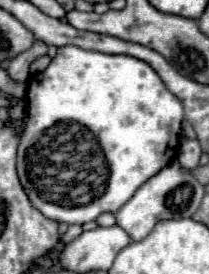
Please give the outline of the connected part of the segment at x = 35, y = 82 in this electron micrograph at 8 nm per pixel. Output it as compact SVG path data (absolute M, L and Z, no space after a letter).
M74 45L58 47L50 65L30 77L26 97L28 115L18 143L16 169L30 203L52 221L84 225L104 211L116 213L142 183L170 165L178 153L180 123L184 117L182 103L166 89L154 69L136 57L106 55Z

